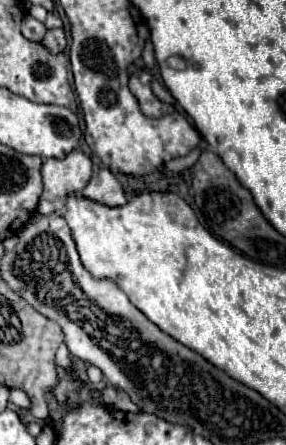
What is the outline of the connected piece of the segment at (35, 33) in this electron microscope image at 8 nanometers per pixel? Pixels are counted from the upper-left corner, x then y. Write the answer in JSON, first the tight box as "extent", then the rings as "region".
{"extent":[21,16,47,42],"region":[[[25,16],[23,24],[21,24],[21,30],[23,30],[23,36],[29,38],[29,40],[33,40],[33,42],[41,42],[43,36],[45,36],[45,32],[47,32],[45,24],[33,20],[31,16]]]}

